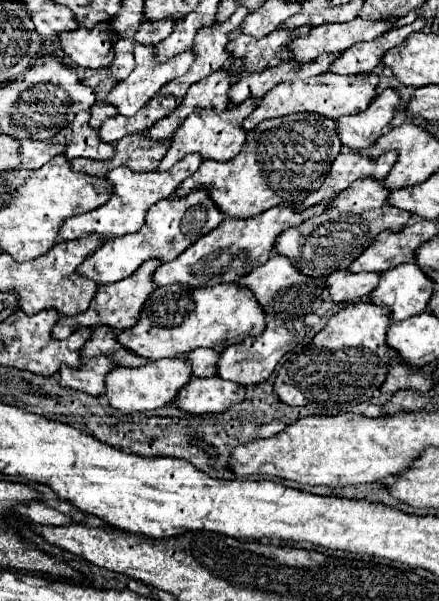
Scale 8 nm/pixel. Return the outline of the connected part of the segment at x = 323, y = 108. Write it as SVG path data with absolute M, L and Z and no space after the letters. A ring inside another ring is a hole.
M331 71L311 77L307 81L295 81L295 83L281 83L273 91L269 91L255 107L255 111L243 121L243 131L251 131L255 125L259 125L265 119L283 117L289 113L317 113L327 119L339 119L343 115L355 115L369 107L369 103L375 99L375 87L379 77L375 73L369 75L335 75Z

